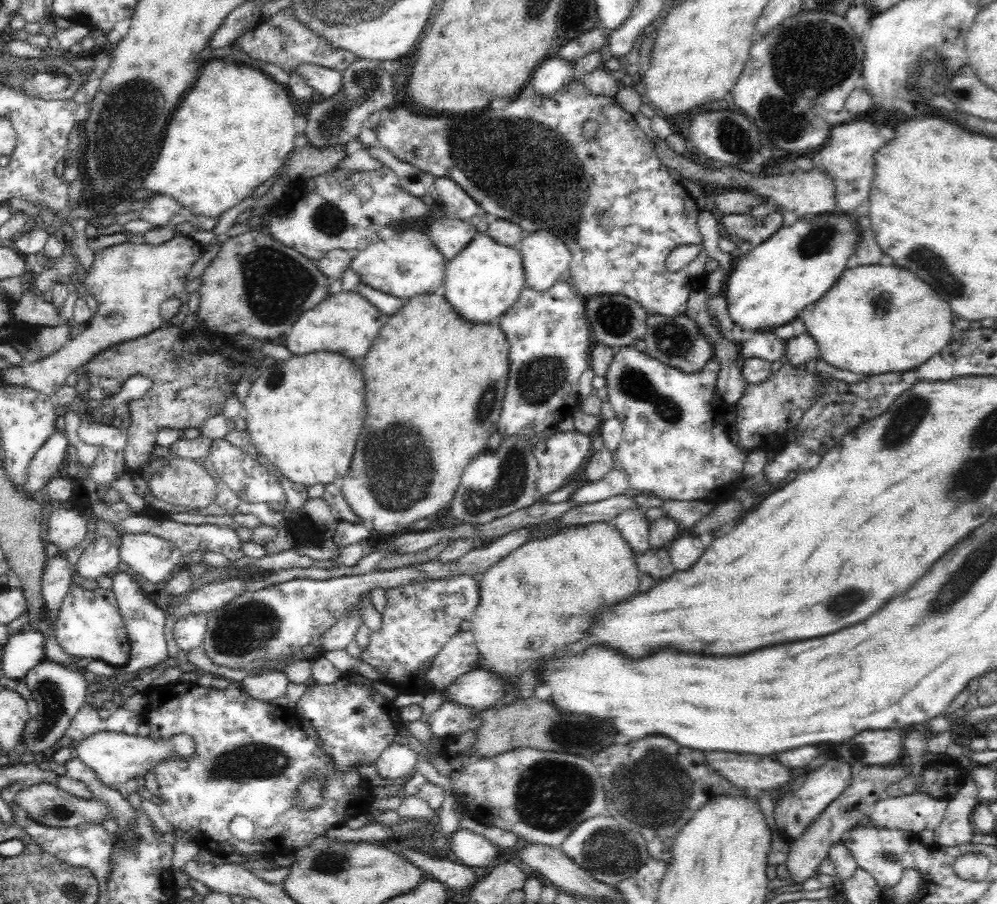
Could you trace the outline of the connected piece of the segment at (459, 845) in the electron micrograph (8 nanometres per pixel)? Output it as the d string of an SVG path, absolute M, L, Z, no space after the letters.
M457 829L450 839L455 861L468 867L486 866L494 862L501 850L484 836L466 829Z

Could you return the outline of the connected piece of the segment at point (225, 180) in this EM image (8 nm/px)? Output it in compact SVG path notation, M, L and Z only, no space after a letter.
M229 59L207 60L200 70L200 80L168 124L160 156L144 182L146 188L172 196L185 207L186 213L200 219L216 220L223 212L250 196L256 186L274 176L285 164L286 155L298 141L294 127L296 112L292 111L289 97L287 87L276 83L259 68Z

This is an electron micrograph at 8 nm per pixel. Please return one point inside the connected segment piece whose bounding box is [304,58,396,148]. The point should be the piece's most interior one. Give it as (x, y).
(368, 87)

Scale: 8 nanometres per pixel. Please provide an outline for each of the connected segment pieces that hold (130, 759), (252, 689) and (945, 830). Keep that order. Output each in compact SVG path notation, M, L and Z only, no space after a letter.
M100 729L88 738L75 743L73 755L96 775L98 782L106 788L123 791L129 778L144 773L147 768L155 766L164 757L178 753L184 757L191 755L193 740L184 734L174 736L172 740L150 740L147 736L130 736L123 732L110 732Z
M272 671L263 675L248 676L239 686L250 699L271 703L280 697L284 699L288 684L284 674Z
M965 765L957 773L966 778L966 782L962 784L960 792L948 801L946 816L934 832L936 845L947 847L970 844L976 834L972 826L971 814L974 808L981 803L978 798L978 789Z

